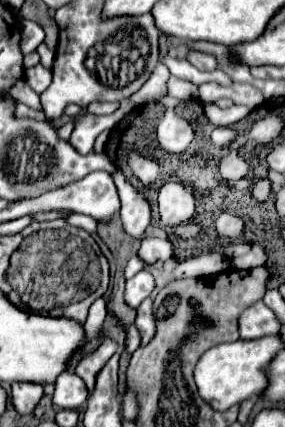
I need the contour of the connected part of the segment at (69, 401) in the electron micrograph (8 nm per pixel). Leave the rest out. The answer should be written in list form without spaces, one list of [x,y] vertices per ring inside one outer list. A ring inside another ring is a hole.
[[[60,373],[52,403],[62,409],[78,409],[88,399],[88,387],[76,373]]]

